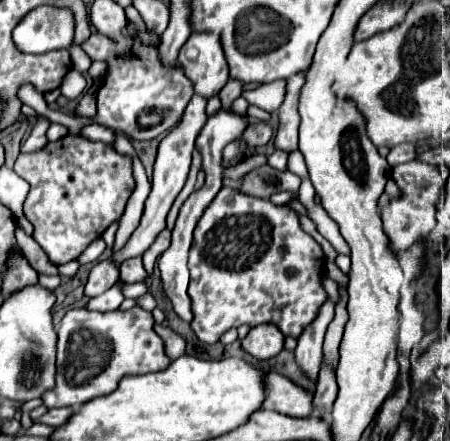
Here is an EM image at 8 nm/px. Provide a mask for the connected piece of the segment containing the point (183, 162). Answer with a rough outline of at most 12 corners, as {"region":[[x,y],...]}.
{"region":[[194,94],[178,126],[158,146],[152,192],[140,226],[112,254],[116,264],[142,256],[164,230],[184,188],[206,122]]}

